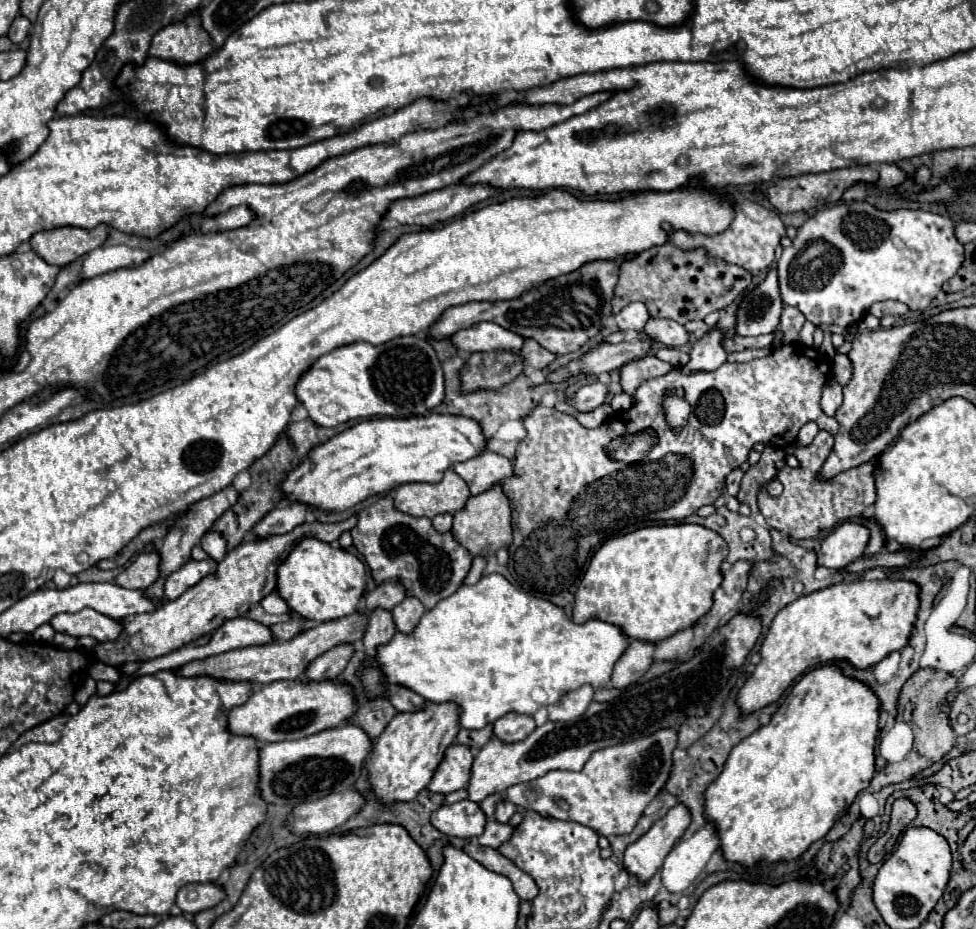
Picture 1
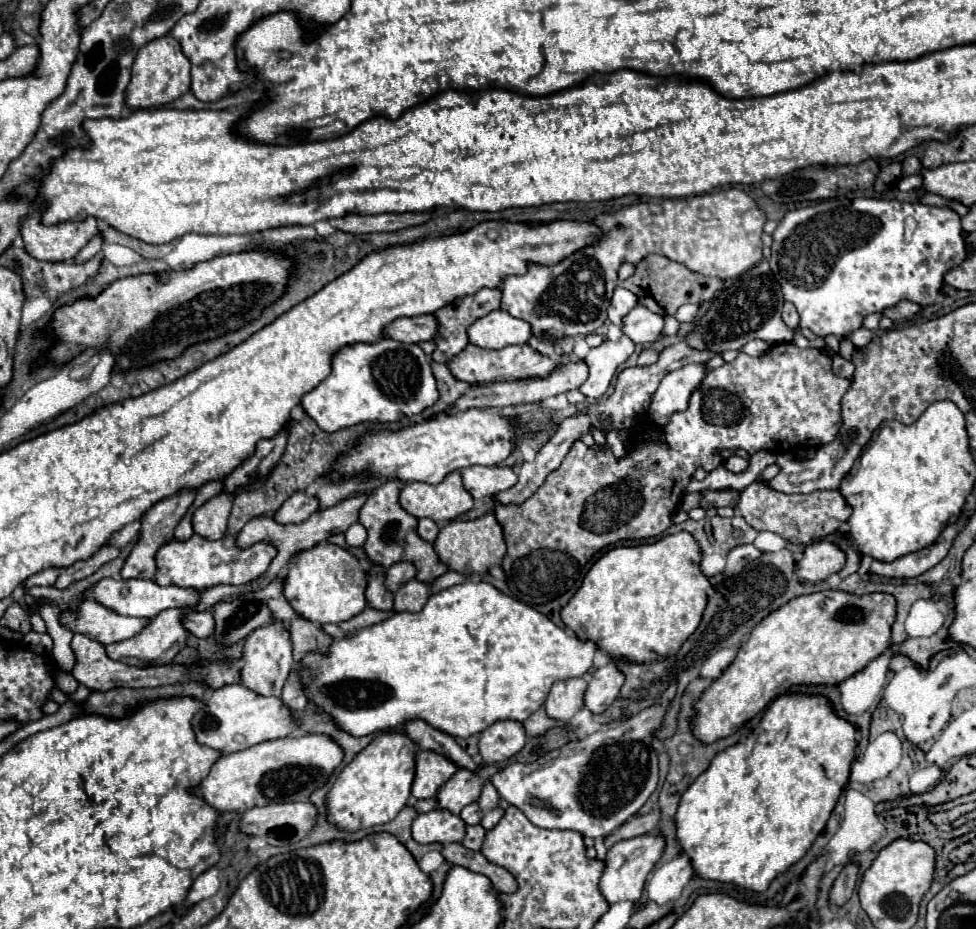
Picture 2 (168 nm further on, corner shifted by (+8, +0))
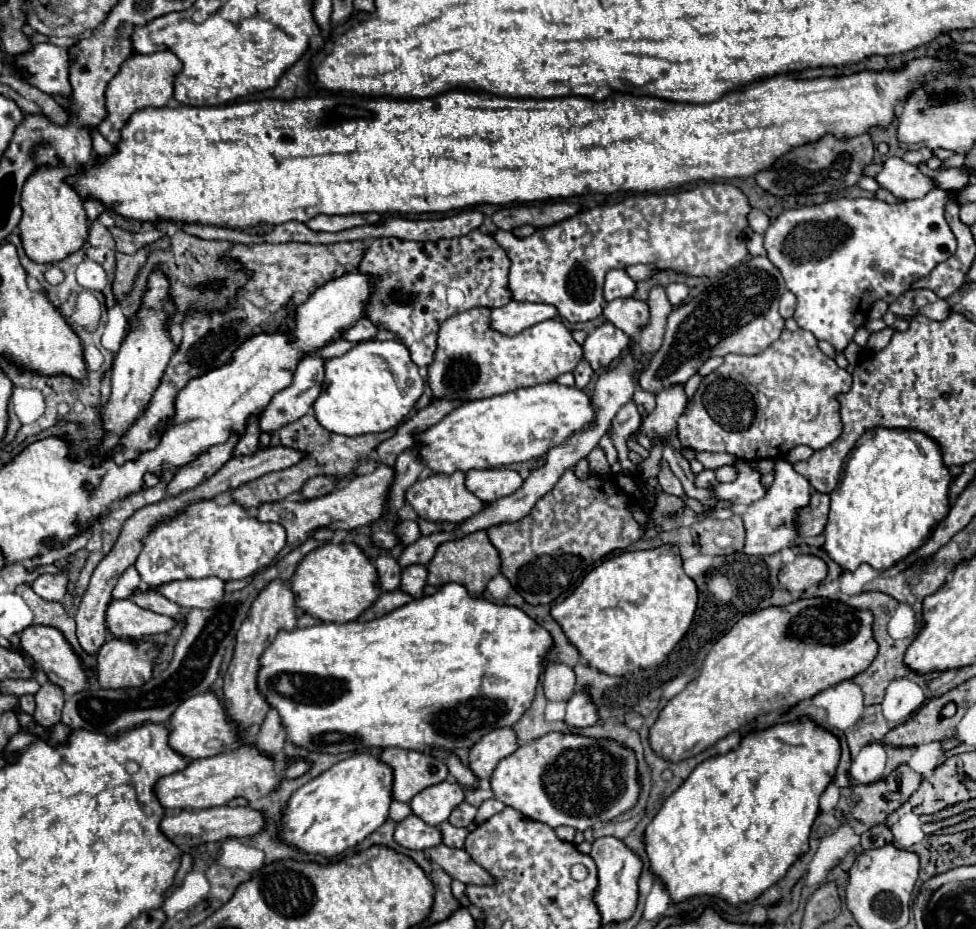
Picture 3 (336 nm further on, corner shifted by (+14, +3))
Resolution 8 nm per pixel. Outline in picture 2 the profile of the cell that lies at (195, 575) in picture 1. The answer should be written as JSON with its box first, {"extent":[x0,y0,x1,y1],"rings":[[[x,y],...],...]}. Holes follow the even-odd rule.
{"extent":[155,535,275,589],"rings":[[[193,535],[189,541],[179,543],[179,541],[169,541],[165,543],[159,553],[157,553],[157,575],[155,575],[155,583],[169,587],[187,587],[187,589],[207,589],[213,585],[221,585],[221,583],[229,583],[229,585],[243,585],[249,583],[253,579],[257,579],[259,575],[265,573],[265,569],[269,567],[271,559],[275,557],[275,547],[267,545],[267,543],[257,543],[251,545],[247,549],[239,549],[239,547],[231,547],[225,549],[223,541],[207,541],[199,535]]]}

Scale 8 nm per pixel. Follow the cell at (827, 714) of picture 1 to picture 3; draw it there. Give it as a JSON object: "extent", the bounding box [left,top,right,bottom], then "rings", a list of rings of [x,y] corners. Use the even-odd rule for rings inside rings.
{"extent":[643,718,841,906],"rings":[[[801,718],[791,724],[779,724],[779,726],[767,728],[763,732],[751,732],[741,740],[737,750],[731,750],[729,754],[721,754],[701,762],[689,774],[689,778],[663,802],[661,810],[657,812],[657,816],[651,820],[651,824],[645,828],[645,834],[643,834],[645,854],[649,858],[649,872],[667,888],[671,902],[687,902],[689,898],[695,898],[695,896],[715,896],[725,900],[729,906],[739,906],[759,898],[767,888],[777,884],[787,874],[791,864],[809,850],[809,832],[811,832],[813,820],[819,814],[819,796],[823,794],[823,790],[831,784],[835,776],[835,768],[839,764],[839,752],[841,752],[839,740],[831,732],[825,732],[817,728],[817,724],[813,724],[811,720]]]}

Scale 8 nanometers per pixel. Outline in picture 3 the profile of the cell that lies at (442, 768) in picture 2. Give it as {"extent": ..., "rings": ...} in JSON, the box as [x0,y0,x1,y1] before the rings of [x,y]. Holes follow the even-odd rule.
{"extent":[379,748,449,802],"rings":[[[385,748],[379,760],[393,770],[393,800],[397,802],[409,802],[415,794],[433,784],[441,784],[449,776],[445,760],[427,752]]]}

